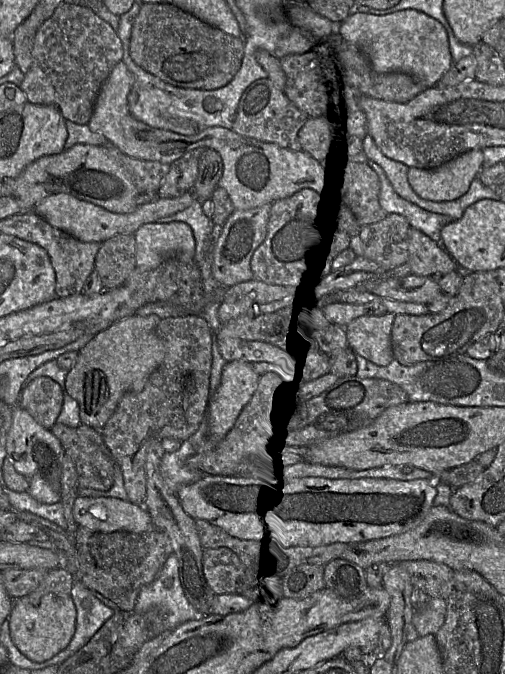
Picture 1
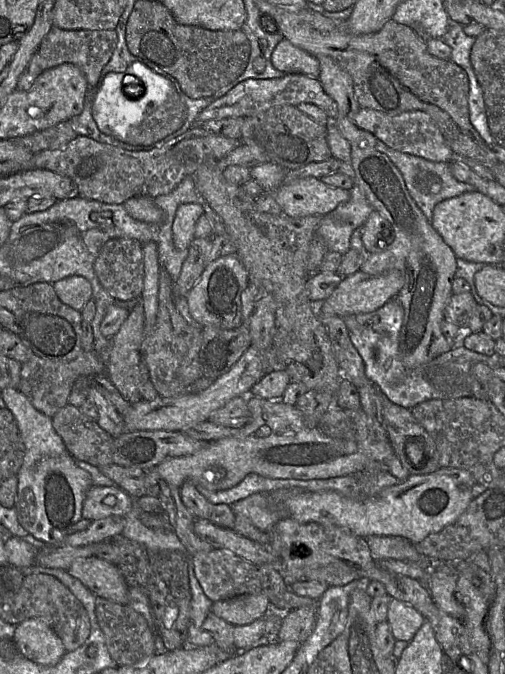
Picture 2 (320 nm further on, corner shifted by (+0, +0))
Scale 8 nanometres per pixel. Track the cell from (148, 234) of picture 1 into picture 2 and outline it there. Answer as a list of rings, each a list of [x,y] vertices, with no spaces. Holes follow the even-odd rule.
[[[200,203],[181,204],[176,211],[173,222],[173,244],[176,249],[188,249],[194,240],[195,225],[201,215],[205,214]]]

